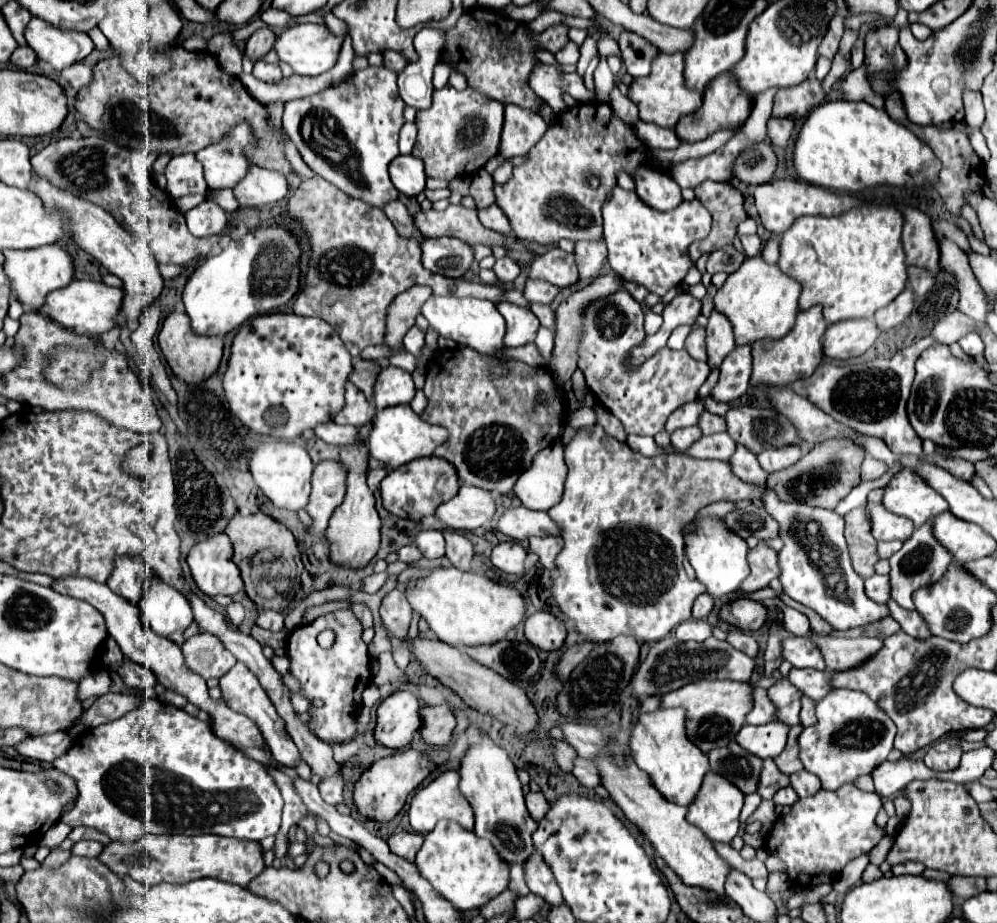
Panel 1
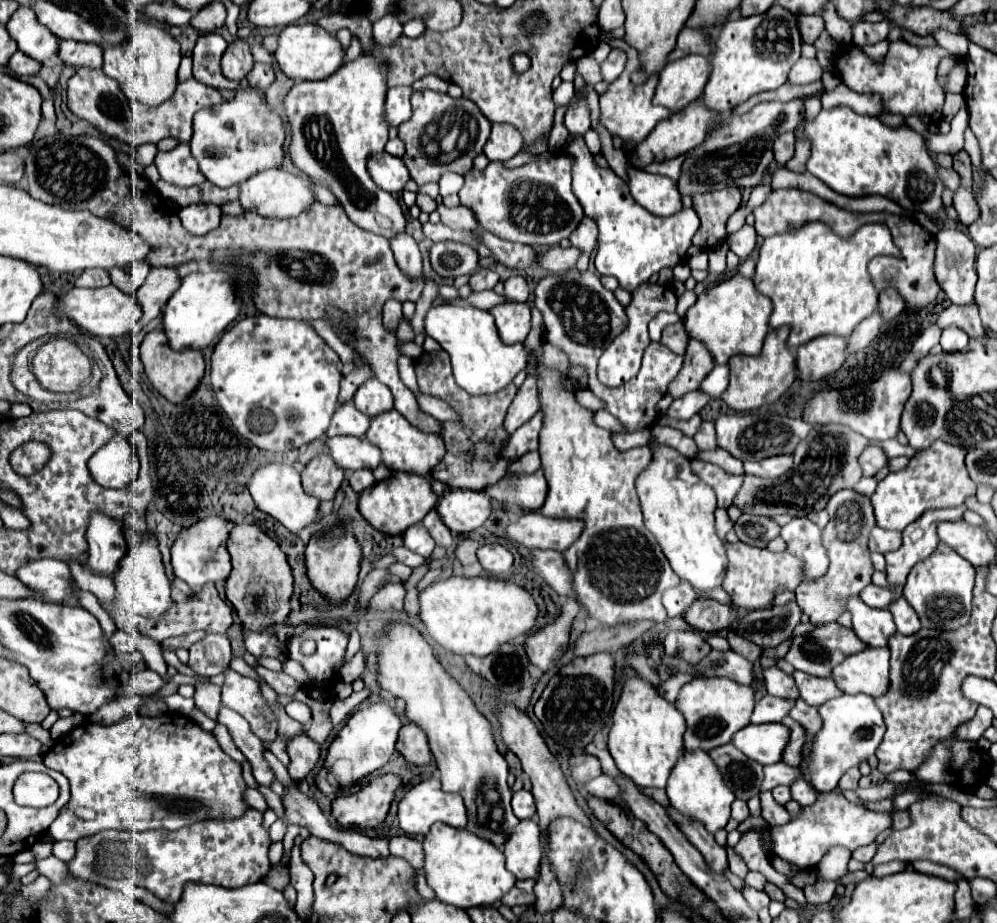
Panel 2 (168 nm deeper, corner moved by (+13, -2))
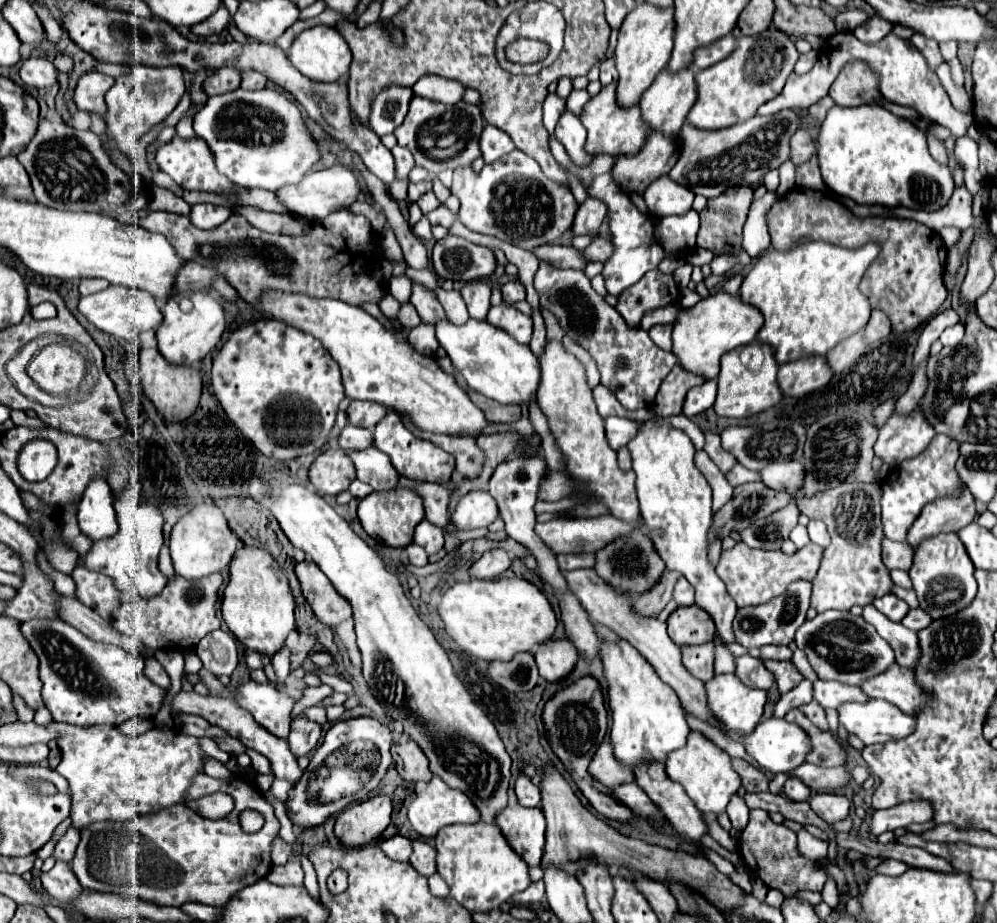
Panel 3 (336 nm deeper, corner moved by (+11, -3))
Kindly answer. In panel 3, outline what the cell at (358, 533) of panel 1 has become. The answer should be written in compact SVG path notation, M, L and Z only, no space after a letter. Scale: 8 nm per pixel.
M312 560L296 564L294 572L300 582L302 596L310 604L318 622L334 628L352 616L350 604L334 590L334 586L330 586L330 580L322 574L322 570L316 570Z

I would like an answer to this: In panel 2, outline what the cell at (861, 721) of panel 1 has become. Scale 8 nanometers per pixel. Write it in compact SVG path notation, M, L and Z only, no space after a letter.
M858 693L858 695L840 695L824 705L818 707L820 719L822 719L822 729L814 735L812 745L810 745L810 755L808 755L808 775L810 775L810 785L816 791L834 791L838 787L840 777L850 769L858 767L862 761L866 761L870 755L876 753L886 725L882 721L882 713L874 705L874 699L870 695Z

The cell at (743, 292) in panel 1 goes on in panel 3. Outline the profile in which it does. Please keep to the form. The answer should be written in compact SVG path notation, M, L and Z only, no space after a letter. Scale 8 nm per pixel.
M720 290L718 294L708 296L696 306L682 308L678 312L672 330L672 354L676 354L678 364L684 370L710 380L720 374L720 356L738 346L754 342L762 324L762 314L754 306L744 304L740 296L730 296Z

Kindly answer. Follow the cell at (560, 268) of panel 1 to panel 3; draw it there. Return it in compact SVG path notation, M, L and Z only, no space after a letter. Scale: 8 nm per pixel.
M594 238L594 242L584 250L584 256L590 262L606 262L606 258L610 258L612 252L614 252L614 246L612 246L610 240Z

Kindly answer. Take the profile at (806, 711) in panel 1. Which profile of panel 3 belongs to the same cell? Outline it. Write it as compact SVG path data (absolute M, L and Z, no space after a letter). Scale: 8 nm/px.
M812 700L810 704L804 704L800 710L806 714L806 718L808 718L814 726L818 726L820 730L828 730L826 712L824 712L824 708L822 708L822 706L818 706L818 702L816 702L816 700Z

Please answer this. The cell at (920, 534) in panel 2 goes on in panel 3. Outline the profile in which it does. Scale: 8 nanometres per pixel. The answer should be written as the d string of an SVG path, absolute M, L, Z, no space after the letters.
M968 488L962 498L934 500L922 508L918 520L912 524L908 532L908 542L918 548L922 538L936 536L940 532L958 532L960 528L974 522L974 516L974 496L968 492Z

